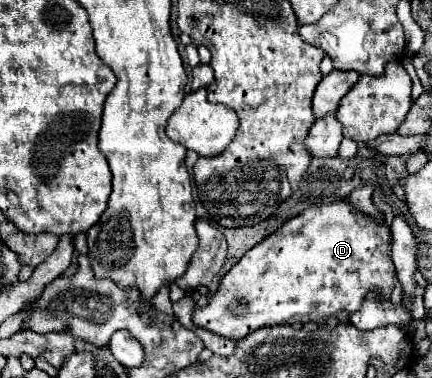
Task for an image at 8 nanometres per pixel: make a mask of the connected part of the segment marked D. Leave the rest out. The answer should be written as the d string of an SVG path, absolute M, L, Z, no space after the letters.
M349 198L339 202L309 206L289 222L285 222L277 232L267 236L263 242L253 246L221 280L219 290L211 298L209 306L195 310L193 322L207 328L219 336L239 340L249 332L259 328L271 328L279 324L293 322L317 322L325 318L361 308L369 294L379 296L379 300L389 300L395 286L395 270L391 262L391 234L387 222L377 222L365 212L357 210Z

